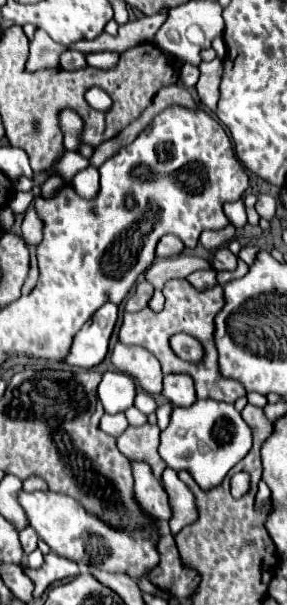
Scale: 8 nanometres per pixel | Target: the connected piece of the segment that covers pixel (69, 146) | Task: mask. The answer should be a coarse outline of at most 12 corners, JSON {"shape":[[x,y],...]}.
{"shape":[[70,109],[60,112],[67,151],[77,151],[84,121]]}

